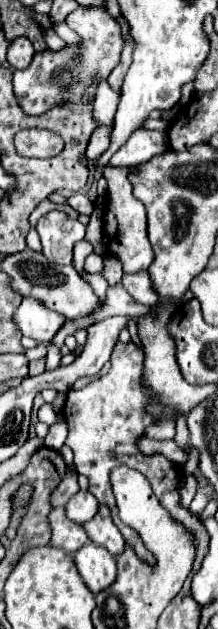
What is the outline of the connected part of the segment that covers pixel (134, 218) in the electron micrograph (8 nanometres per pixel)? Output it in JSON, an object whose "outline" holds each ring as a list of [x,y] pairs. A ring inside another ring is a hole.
{"outline":[[[106,167],[104,169],[104,179],[108,181],[104,239],[108,243],[108,251],[122,263],[124,271],[136,273],[140,269],[148,269],[148,265],[154,259],[154,253],[152,253],[152,245],[146,235],[144,205],[132,195],[132,183],[128,181],[128,173],[132,173],[132,167]]]}

